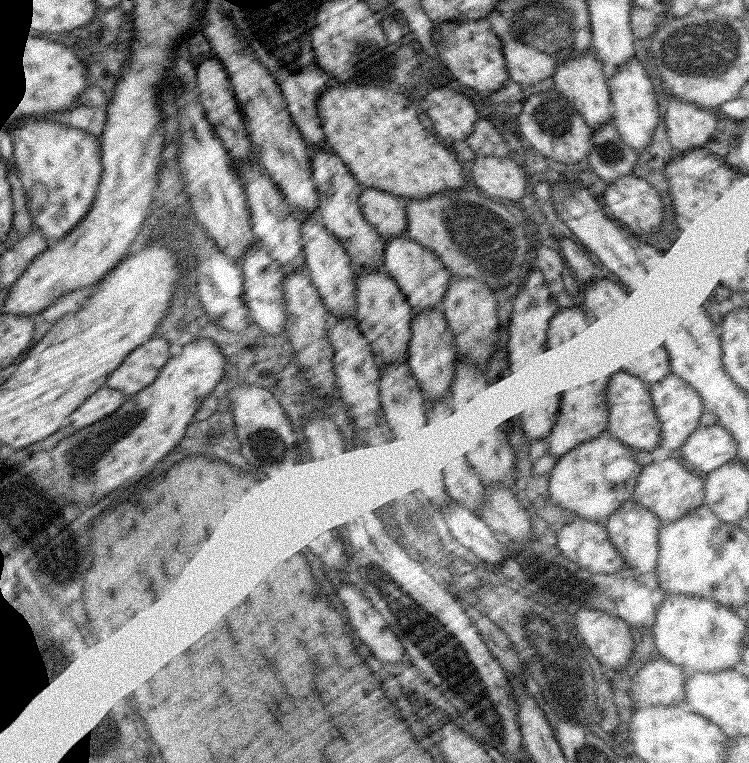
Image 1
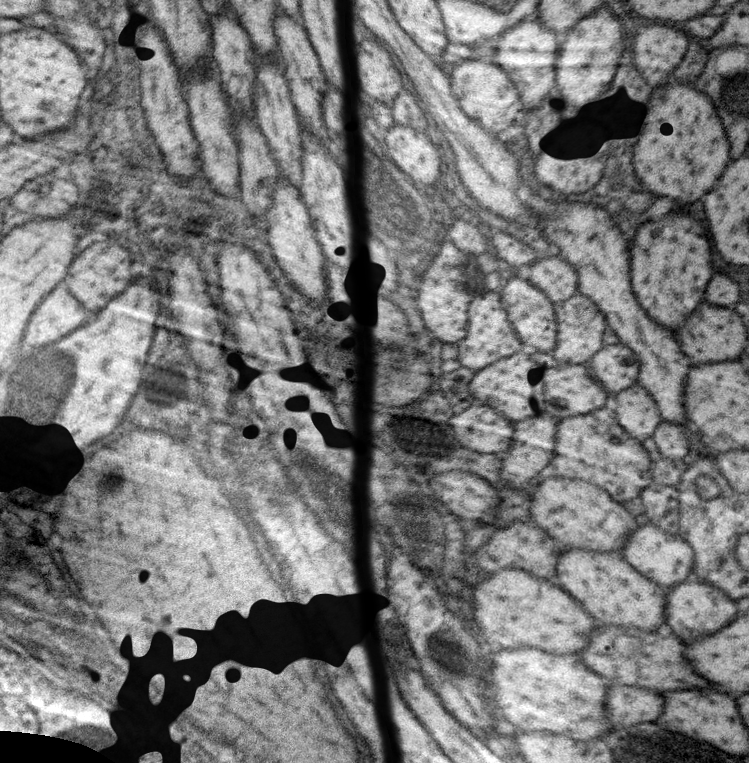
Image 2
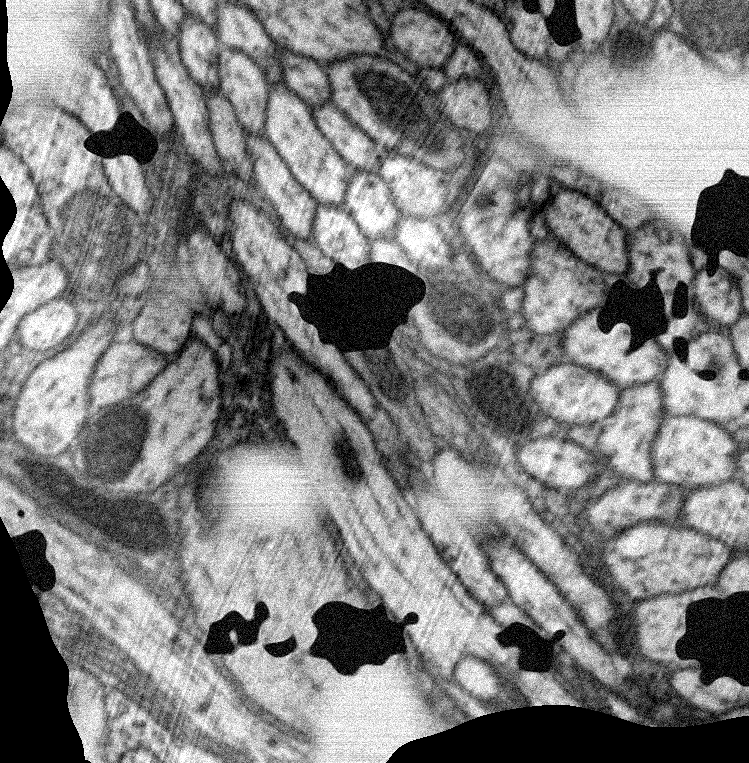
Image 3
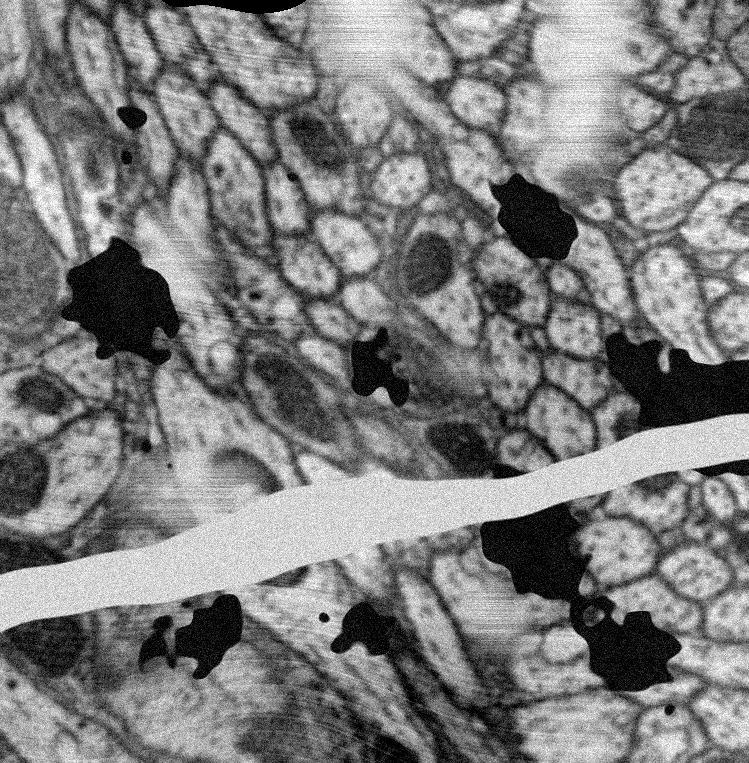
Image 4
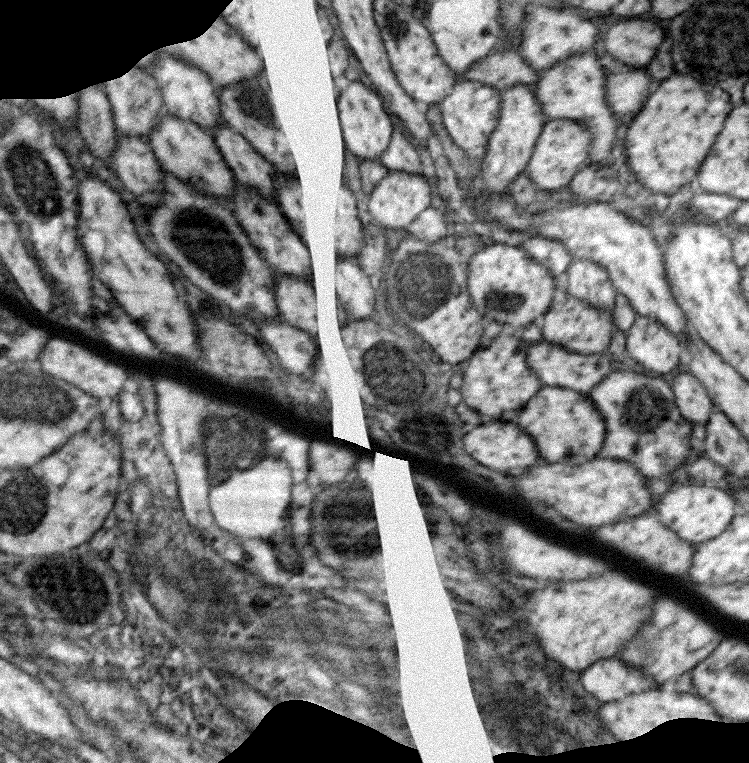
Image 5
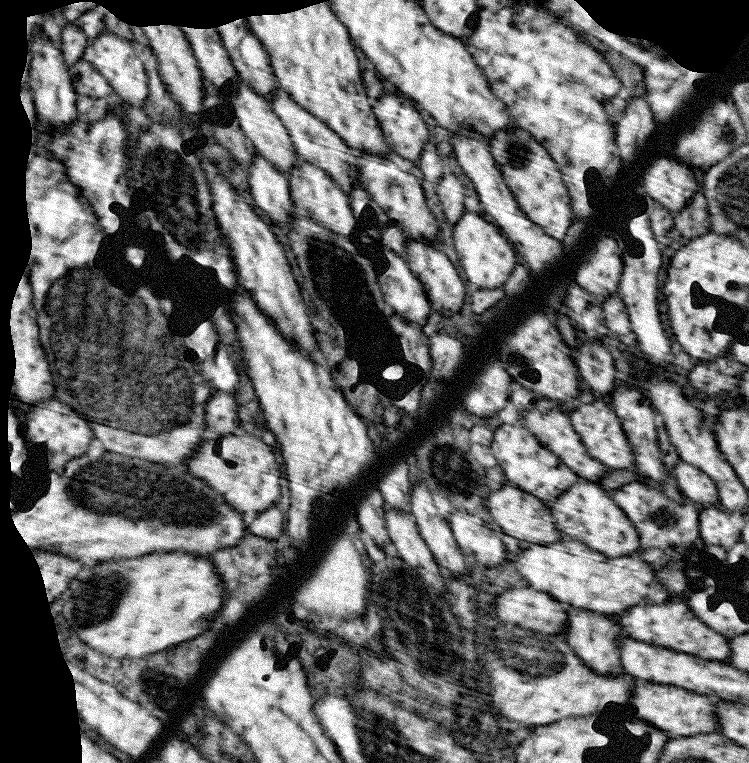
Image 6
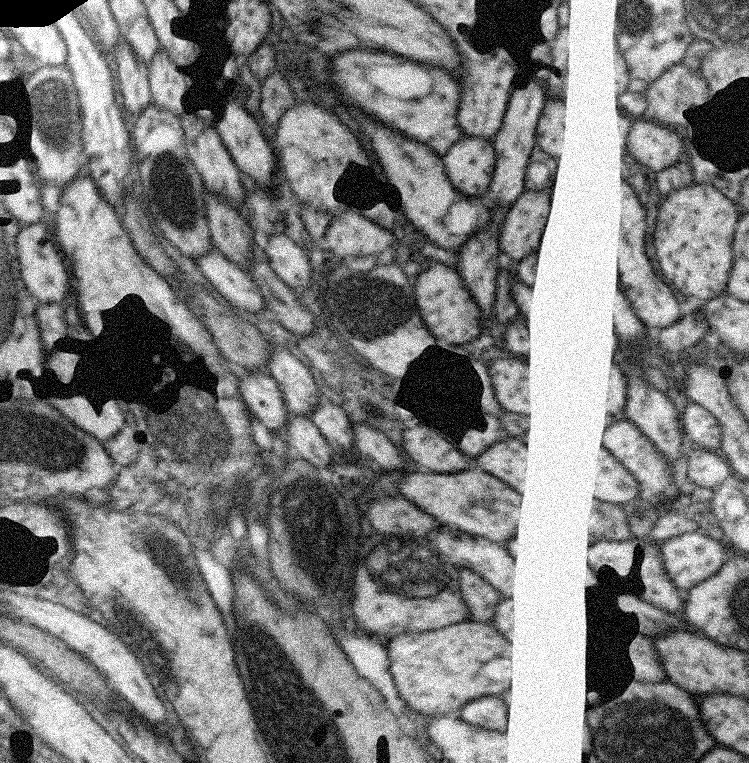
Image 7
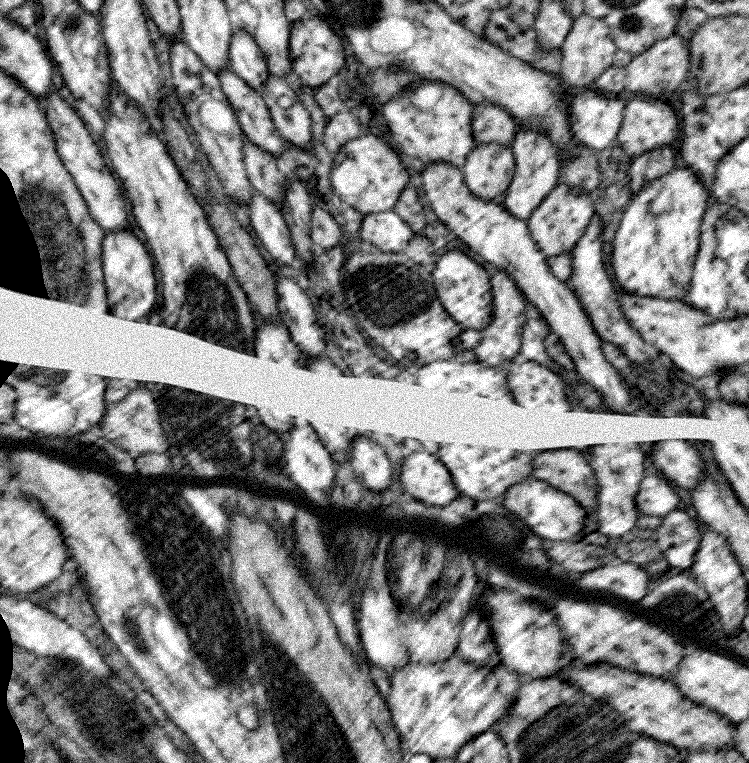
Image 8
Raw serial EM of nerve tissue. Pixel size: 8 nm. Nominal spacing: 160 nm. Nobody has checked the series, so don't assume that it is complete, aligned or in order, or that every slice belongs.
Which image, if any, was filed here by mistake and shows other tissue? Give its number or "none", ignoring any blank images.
none

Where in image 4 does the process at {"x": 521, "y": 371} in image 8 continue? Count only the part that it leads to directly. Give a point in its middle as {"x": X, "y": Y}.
{"x": 578, "y": 329}

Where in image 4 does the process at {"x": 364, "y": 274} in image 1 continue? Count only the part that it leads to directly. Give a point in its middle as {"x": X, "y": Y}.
{"x": 237, "y": 188}

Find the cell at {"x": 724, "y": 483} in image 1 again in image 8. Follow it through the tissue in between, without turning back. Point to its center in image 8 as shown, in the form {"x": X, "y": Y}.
{"x": 657, "y": 498}

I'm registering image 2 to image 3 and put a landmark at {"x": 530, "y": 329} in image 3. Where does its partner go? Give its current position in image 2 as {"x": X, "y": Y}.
{"x": 456, "y": 375}

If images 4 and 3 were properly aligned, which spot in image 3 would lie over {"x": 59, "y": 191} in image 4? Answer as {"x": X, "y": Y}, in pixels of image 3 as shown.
{"x": 142, "y": 172}

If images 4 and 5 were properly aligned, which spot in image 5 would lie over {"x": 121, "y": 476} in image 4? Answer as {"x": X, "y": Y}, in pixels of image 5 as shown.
{"x": 128, "y": 479}

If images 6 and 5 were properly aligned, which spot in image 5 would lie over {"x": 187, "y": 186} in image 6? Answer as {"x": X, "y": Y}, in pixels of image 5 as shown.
{"x": 34, "y": 143}

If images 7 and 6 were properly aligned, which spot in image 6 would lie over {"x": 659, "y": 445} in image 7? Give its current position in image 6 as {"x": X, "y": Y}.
{"x": 662, "y": 505}

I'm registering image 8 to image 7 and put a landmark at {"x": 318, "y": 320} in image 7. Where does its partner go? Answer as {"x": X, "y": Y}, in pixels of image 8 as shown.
{"x": 346, "y": 296}

